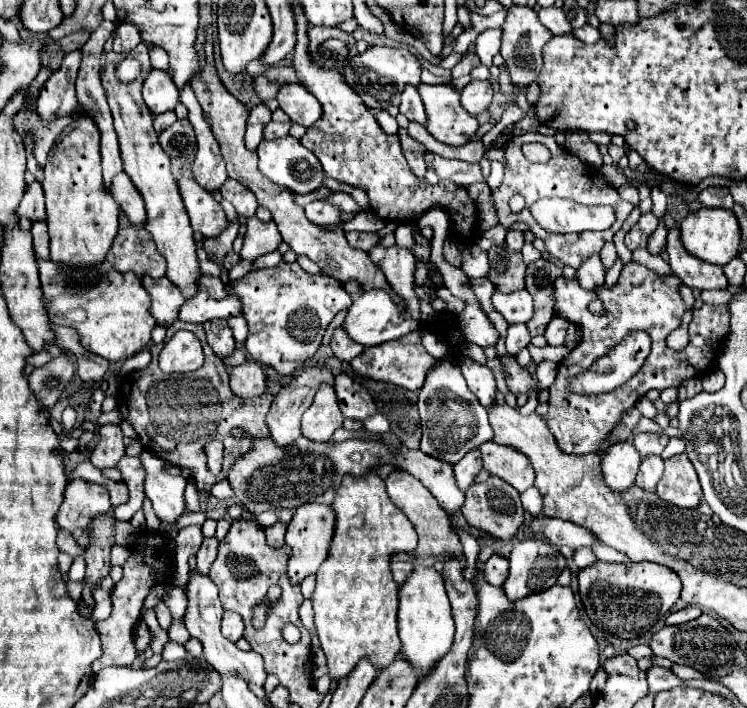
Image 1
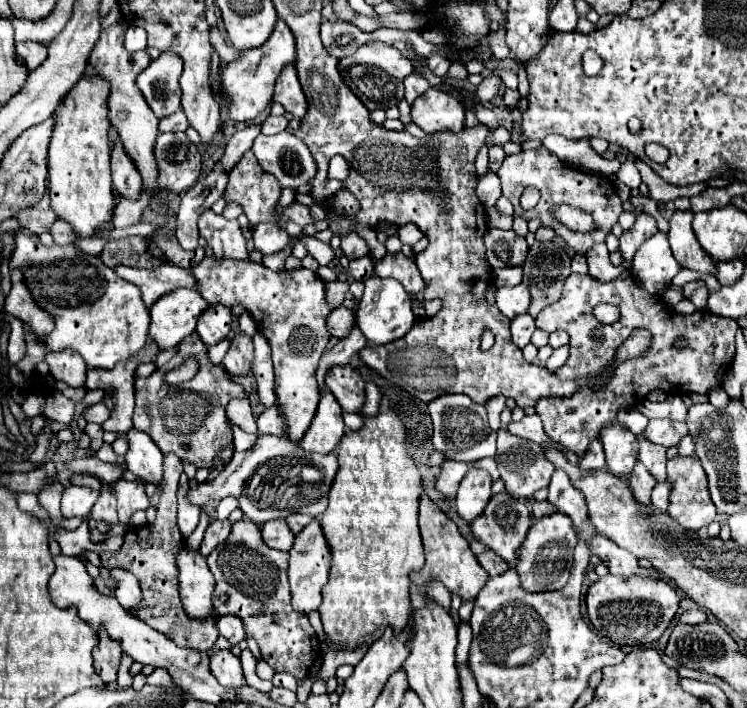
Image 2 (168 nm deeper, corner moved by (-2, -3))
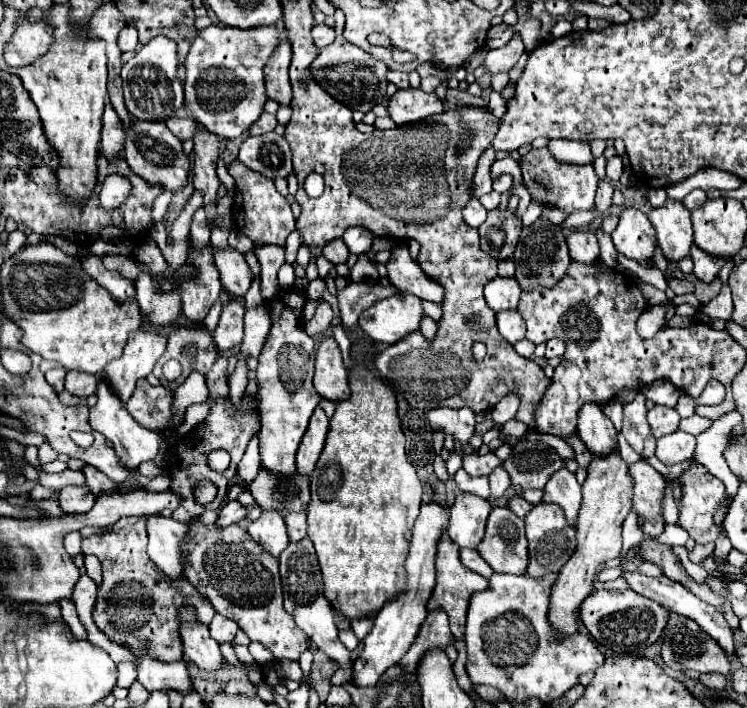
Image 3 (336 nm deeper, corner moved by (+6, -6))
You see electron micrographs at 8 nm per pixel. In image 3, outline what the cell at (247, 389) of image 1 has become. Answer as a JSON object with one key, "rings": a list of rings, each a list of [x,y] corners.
{"rings":[[[228,302],[222,308],[220,322],[214,330],[214,342],[220,352],[232,350],[234,346],[238,346],[242,342],[242,338],[244,338],[242,316],[244,316],[244,306],[238,302]]]}

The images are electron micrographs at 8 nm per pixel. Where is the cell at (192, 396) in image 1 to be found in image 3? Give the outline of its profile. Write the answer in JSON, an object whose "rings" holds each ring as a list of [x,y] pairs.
{"rings":[[[142,378],[138,380],[132,398],[126,402],[126,410],[142,428],[162,434],[162,430],[168,430],[172,424],[172,398],[174,390],[152,386]]]}

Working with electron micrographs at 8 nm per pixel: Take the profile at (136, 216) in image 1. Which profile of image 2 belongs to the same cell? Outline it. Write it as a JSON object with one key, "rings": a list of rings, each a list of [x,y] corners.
{"rings":[[[120,137],[112,145],[112,183],[114,189],[128,199],[136,199],[142,189],[142,177],[134,161],[128,157]]]}

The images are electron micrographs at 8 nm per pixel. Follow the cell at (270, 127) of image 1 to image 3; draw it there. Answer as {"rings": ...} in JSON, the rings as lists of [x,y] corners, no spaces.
{"rings":[[[264,112],[264,114],[258,118],[258,122],[252,124],[250,134],[252,134],[252,136],[260,136],[260,134],[266,134],[266,132],[272,132],[272,130],[276,128],[276,124],[278,124],[278,122],[276,122],[276,116]]]}

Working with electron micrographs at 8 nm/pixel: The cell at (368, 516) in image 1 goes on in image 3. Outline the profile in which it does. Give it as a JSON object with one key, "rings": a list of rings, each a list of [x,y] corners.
{"rings":[[[362,338],[352,344],[352,358],[358,366],[350,372],[350,398],[336,404],[330,420],[326,446],[312,472],[312,500],[308,506],[308,538],[312,540],[322,570],[324,594],[332,608],[346,620],[356,620],[378,612],[390,598],[398,598],[406,586],[406,554],[410,548],[410,534],[422,504],[422,482],[414,466],[406,458],[406,440],[396,412],[394,392],[378,380],[366,366],[362,352],[372,340]]]}

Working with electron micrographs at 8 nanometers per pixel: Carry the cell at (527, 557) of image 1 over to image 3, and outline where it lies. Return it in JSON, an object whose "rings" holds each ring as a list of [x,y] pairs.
{"rings":[[[536,504],[524,518],[526,522],[526,540],[530,550],[530,562],[526,576],[540,578],[546,574],[558,574],[558,570],[568,562],[576,544],[576,530],[568,526],[562,510],[556,504]]]}

